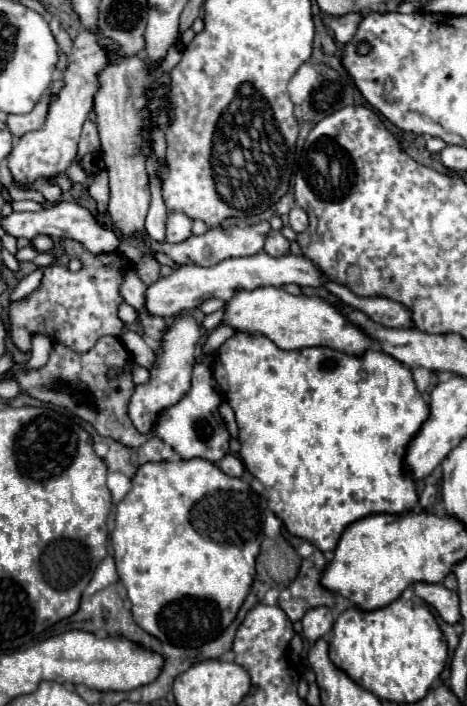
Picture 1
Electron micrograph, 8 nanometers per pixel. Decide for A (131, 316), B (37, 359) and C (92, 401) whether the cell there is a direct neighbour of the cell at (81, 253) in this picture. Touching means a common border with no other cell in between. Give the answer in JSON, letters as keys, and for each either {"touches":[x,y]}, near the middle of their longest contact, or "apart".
{"A":{"touches":[119,315]},"B":{"touches":[43,336]},"C":{"touches":[89,349]}}

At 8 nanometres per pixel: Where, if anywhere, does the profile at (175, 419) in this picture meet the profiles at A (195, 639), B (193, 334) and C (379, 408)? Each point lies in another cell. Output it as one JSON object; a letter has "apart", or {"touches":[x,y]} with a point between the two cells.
{"A":{"touches":[199,458]},"B":{"touches":[178,400]},"C":{"touches":[214,378]}}

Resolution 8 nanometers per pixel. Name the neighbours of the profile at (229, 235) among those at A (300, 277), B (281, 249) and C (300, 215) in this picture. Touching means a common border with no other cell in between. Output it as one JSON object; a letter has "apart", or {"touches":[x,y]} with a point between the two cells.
{"A":{"touches":[218,262]},"B":{"touches":[264,239]},"C":"apart"}

